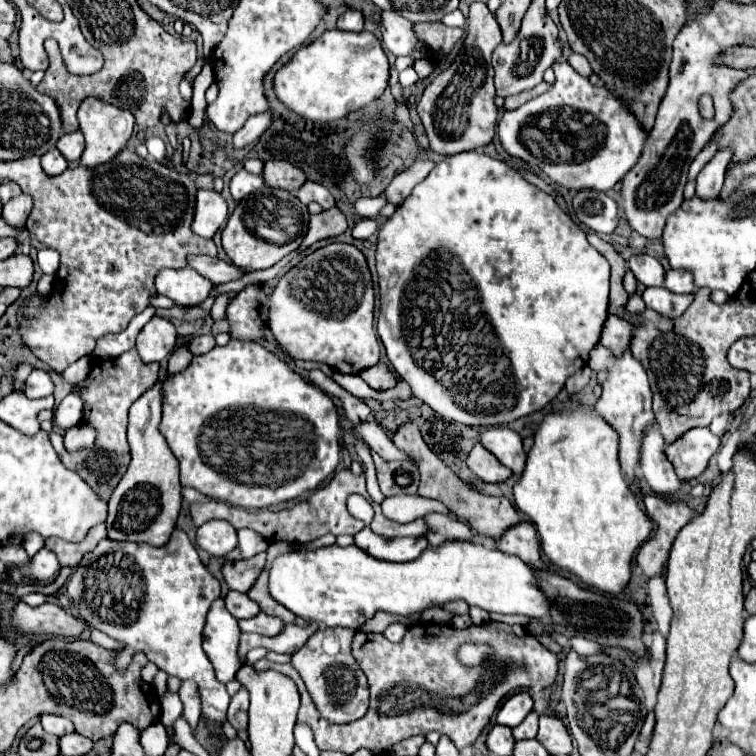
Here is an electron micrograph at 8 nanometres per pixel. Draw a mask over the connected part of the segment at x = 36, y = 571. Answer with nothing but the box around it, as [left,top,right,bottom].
[9,547,61,583]

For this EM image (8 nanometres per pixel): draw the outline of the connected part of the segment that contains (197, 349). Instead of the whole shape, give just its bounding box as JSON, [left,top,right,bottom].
[189,333,215,355]

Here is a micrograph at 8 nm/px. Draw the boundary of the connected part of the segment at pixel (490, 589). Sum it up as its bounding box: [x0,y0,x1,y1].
[269,541,551,629]

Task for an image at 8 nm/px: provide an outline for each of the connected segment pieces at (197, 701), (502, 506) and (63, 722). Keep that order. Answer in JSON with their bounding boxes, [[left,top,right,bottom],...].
[[179,681,201,729],[393,421,521,539],[41,713,73,737]]

